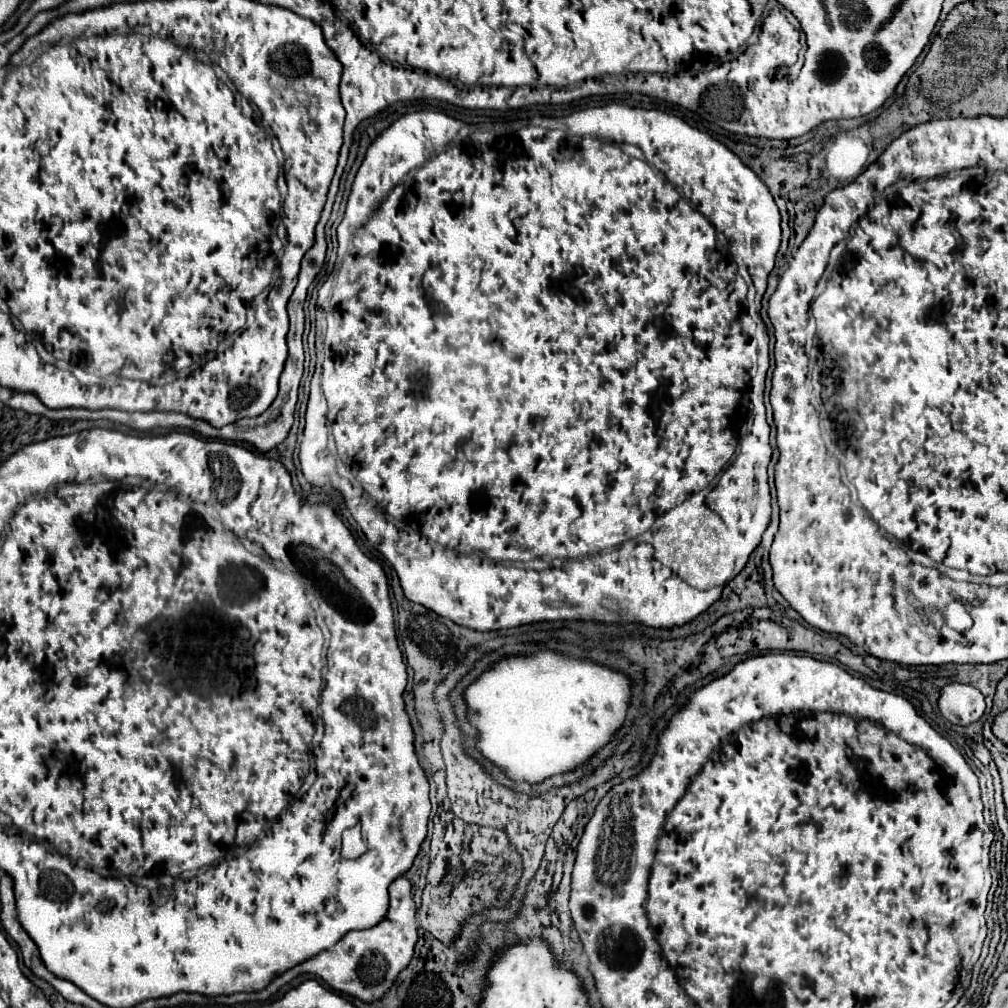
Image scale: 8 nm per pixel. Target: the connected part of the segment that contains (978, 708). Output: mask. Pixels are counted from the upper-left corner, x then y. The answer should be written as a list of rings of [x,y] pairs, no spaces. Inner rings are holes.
[[[949,683],[941,687],[939,711],[955,725],[971,725],[985,713],[985,697],[979,689],[965,683]]]

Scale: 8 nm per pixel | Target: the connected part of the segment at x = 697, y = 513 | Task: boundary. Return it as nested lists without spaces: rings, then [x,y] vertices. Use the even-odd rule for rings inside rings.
[[[613,103],[613,105],[605,105],[605,107],[593,107],[593,109],[583,109],[583,110],[581,110],[581,111],[577,111],[577,113],[572,113],[572,114],[570,114],[570,115],[568,115],[568,116],[565,116],[565,117],[556,117],[556,118],[555,118],[555,117],[544,117],[544,118],[543,118],[543,119],[542,119],[542,120],[541,120],[541,124],[540,124],[540,126],[541,126],[541,129],[539,129],[539,127],[535,127],[535,129],[521,129],[521,131],[519,131],[519,137],[517,137],[517,139],[515,139],[515,137],[513,137],[513,139],[509,139],[509,137],[499,137],[499,135],[495,135],[495,133],[489,133],[489,131],[477,131],[477,133],[473,133],[473,135],[469,135],[469,137],[467,137],[467,139],[465,139],[465,141],[461,141],[461,143],[459,143],[459,140],[458,140],[458,138],[457,138],[457,131],[459,131],[459,130],[460,130],[460,129],[461,129],[461,128],[462,128],[462,127],[464,127],[464,126],[465,126],[465,125],[466,125],[466,124],[465,124],[465,123],[464,123],[464,122],[463,122],[463,121],[461,121],[461,120],[458,120],[458,119],[455,119],[455,118],[454,118],[454,119],[451,119],[451,117],[447,117],[447,115],[443,115],[443,113],[435,113],[435,111],[415,111],[415,113],[407,113],[407,115],[403,115],[403,117],[401,117],[401,119],[397,119],[397,121],[395,121],[395,123],[393,123],[393,125],[391,125],[391,127],[387,127],[387,129],[385,129],[385,131],[383,131],[383,133],[381,133],[381,135],[379,135],[379,137],[377,137],[377,139],[375,139],[375,141],[373,141],[373,143],[371,143],[371,145],[369,145],[369,149],[367,149],[367,155],[365,155],[365,159],[363,159],[363,163],[361,163],[361,167],[359,167],[359,171],[357,171],[357,175],[355,175],[355,181],[353,181],[353,187],[351,187],[351,195],[349,195],[349,201],[347,201],[347,207],[345,207],[345,213],[343,213],[343,221],[341,221],[341,223],[339,223],[339,226],[338,226],[338,227],[337,227],[337,240],[338,240],[338,251],[337,251],[337,260],[336,260],[336,262],[335,262],[335,266],[334,266],[334,269],[333,269],[333,271],[332,271],[332,272],[331,272],[331,273],[330,273],[330,274],[329,274],[329,276],[328,276],[328,278],[327,278],[327,280],[326,280],[326,281],[325,281],[325,283],[324,283],[324,284],[323,284],[323,285],[322,285],[322,287],[321,287],[321,288],[320,288],[320,290],[319,290],[319,292],[318,292],[318,297],[317,297],[317,300],[316,300],[316,337],[315,337],[315,347],[316,347],[316,356],[317,356],[317,358],[324,358],[324,357],[325,357],[325,359],[318,359],[318,360],[317,360],[317,363],[316,363],[316,367],[315,367],[315,372],[314,372],[314,374],[313,374],[313,379],[311,379],[311,395],[309,395],[309,403],[307,403],[307,413],[305,413],[305,431],[303,431],[303,443],[301,443],[301,447],[299,447],[299,461],[301,461],[301,471],[303,471],[303,475],[305,475],[305,479],[307,479],[307,483],[309,483],[309,485],[317,485],[317,487],[323,487],[323,485],[331,485],[331,487],[335,487],[335,489],[337,489],[337,491],[341,491],[341,495],[343,495],[343,499],[345,499],[345,505],[347,505],[347,509],[349,509],[349,513],[351,513],[351,515],[353,515],[353,517],[355,517],[355,521],[357,521],[357,523],[359,523],[359,525],[361,525],[361,529],[363,529],[363,531],[365,531],[365,537],[367,537],[367,541],[369,541],[369,543],[371,543],[371,545],[373,545],[373,547],[375,547],[375,549],[377,549],[377,551],[379,551],[379,553],[381,553],[381,555],[383,555],[383,557],[385,557],[385,559],[387,559],[387,563],[389,563],[389,565],[391,565],[391,567],[393,567],[393,569],[395,569],[395,571],[397,571],[397,575],[399,575],[399,581],[401,581],[401,587],[403,587],[403,593],[405,593],[405,597],[407,597],[407,599],[409,599],[409,601],[415,601],[415,603],[421,603],[421,605],[425,605],[425,607],[429,607],[429,609],[433,609],[433,611],[435,611],[435,613],[437,613],[437,615],[441,615],[441,617],[447,617],[447,619],[451,619],[451,621],[455,621],[455,623],[459,623],[459,625],[463,625],[463,627],[471,627],[471,629],[477,629],[477,631],[489,631],[489,629],[509,629],[509,627],[517,627],[517,625],[527,625],[527,624],[532,624],[532,623],[535,623],[535,621],[557,621],[557,619],[593,619],[593,621],[605,621],[605,623],[621,623],[621,621],[623,621],[623,623],[627,623],[627,621],[641,621],[641,623],[643,623],[643,625],[647,625],[647,627],[675,627],[675,625],[685,625],[685,623],[687,623],[687,621],[691,621],[691,619],[693,619],[693,617],[697,617],[697,615],[699,615],[699,613],[703,613],[703,611],[705,611],[705,609],[709,609],[709,605],[711,605],[711,603],[713,603],[713,601],[717,601],[717,599],[719,599],[719,597],[721,597],[721,587],[723,587],[723,585],[727,585],[727,583],[729,583],[729,581],[731,581],[731,579],[733,579],[733,577],[735,577],[735,576],[736,576],[736,575],[737,575],[737,574],[738,574],[738,573],[739,573],[739,572],[740,572],[740,571],[741,571],[741,570],[742,570],[742,569],[743,569],[743,567],[745,567],[745,563],[747,563],[747,557],[749,557],[749,555],[751,555],[751,551],[753,551],[753,549],[755,549],[755,547],[757,547],[757,545],[759,545],[759,541],[761,541],[761,535],[763,535],[763,531],[765,531],[765,527],[767,527],[767,525],[769,525],[769,515],[771,515],[771,497],[769,497],[769,483],[767,483],[767,467],[769,467],[769,461],[771,461],[771,453],[773,453],[773,449],[771,449],[771,445],[769,445],[769,431],[771,431],[771,429],[769,429],[769,425],[767,425],[767,421],[766,421],[766,408],[765,408],[765,405],[764,405],[764,397],[763,397],[763,394],[764,394],[764,389],[765,389],[765,378],[766,378],[766,373],[767,373],[767,370],[768,370],[768,368],[769,368],[769,349],[768,349],[768,343],[769,343],[769,337],[768,337],[768,334],[767,334],[767,330],[766,330],[766,326],[765,326],[765,324],[764,324],[764,323],[763,323],[763,321],[762,321],[762,319],[761,319],[761,316],[760,316],[760,313],[759,313],[759,312],[760,312],[760,309],[761,309],[761,300],[762,300],[762,297],[763,297],[763,295],[764,295],[764,293],[765,293],[765,287],[767,287],[767,275],[769,275],[769,273],[771,273],[771,269],[773,269],[773,265],[775,265],[775,257],[777,257],[777,251],[779,251],[779,239],[781,239],[781,227],[779,227],[779,221],[781,221],[781,215],[779,215],[779,209],[777,209],[777,205],[775,205],[775,201],[773,201],[773,195],[771,195],[771,193],[769,193],[769,189],[767,189],[767,187],[765,187],[765,183],[763,183],[763,181],[761,181],[761,179],[759,179],[759,175],[757,175],[757,173],[755,173],[755,171],[753,171],[753,169],[749,169],[749,167],[747,167],[747,165],[745,165],[745,163],[743,163],[743,161],[741,161],[741,159],[739,159],[739,157],[737,157],[737,155],[735,155],[735,153],[733,153],[733,151],[729,151],[729,149],[727,149],[727,147],[725,147],[725,145],[723,145],[723,143],[719,143],[719,141],[717,141],[717,139],[713,139],[713,137],[711,137],[711,135],[707,135],[707,133],[703,133],[703,131],[699,131],[699,129],[695,129],[695,127],[691,127],[691,125],[687,125],[687,123],[685,123],[685,121],[683,121],[683,119],[679,119],[679,117],[675,117],[675,115],[669,115],[669,113],[663,113],[663,111],[655,111],[655,109],[651,109],[651,111],[647,111],[647,109],[637,109],[637,107],[629,107],[629,105],[621,105],[621,103]],[[375,379],[381,379],[381,385],[375,385]],[[709,403],[715,403],[715,411],[709,411]],[[739,441],[741,441],[741,449],[739,449],[739,453],[737,453],[737,457],[735,457],[735,461],[733,461],[733,463],[731,463],[731,465],[729,465],[729,467],[727,467],[727,471],[725,471],[725,473],[723,473],[723,475],[721,475],[721,479],[719,479],[719,483],[717,483],[717,485],[715,485],[715,489],[713,489],[713,491],[709,491],[709,495],[707,495],[707,499],[705,499],[705,491],[701,491],[701,489],[705,489],[705,487],[707,487],[707,485],[709,485],[709,483],[711,483],[711,481],[713,481],[713,477],[715,477],[715,475],[717,475],[717,473],[719,473],[719,471],[721,471],[721,469],[723,469],[723,467],[725,467],[725,465],[727,465],[727,461],[729,461],[729,459],[731,459],[731,457],[733,457],[733,453],[735,453],[735,449],[737,449],[737,445],[739,445]],[[355,486],[361,486],[361,487],[363,487],[363,488],[362,488],[362,489],[365,489],[365,492],[364,492],[364,491],[361,491],[361,493],[359,493],[359,491],[355,491],[355,489],[353,489],[353,487],[355,487]],[[605,599],[615,599],[615,601],[619,601],[619,605],[621,605],[621,613],[615,613],[615,615],[613,615],[613,611],[611,611],[611,609],[607,609],[607,607],[605,607],[605,605],[603,605],[603,601],[605,601]]]

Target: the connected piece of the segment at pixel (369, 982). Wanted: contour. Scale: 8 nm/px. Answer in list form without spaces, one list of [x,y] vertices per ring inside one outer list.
[[[397,877],[389,885],[389,909],[387,915],[373,927],[365,931],[349,931],[339,943],[335,943],[331,949],[295,965],[293,969],[281,973],[275,977],[263,991],[257,993],[235,993],[219,997],[219,1003],[235,1005],[235,1003],[264,1002],[275,995],[285,983],[289,983],[299,973],[317,973],[325,979],[329,987],[333,987],[339,993],[363,999],[363,1001],[375,1001],[385,995],[385,989],[389,989],[395,981],[395,977],[409,965],[413,957],[413,947],[417,943],[417,919],[415,919],[415,903],[411,899],[411,883],[405,877]]]

